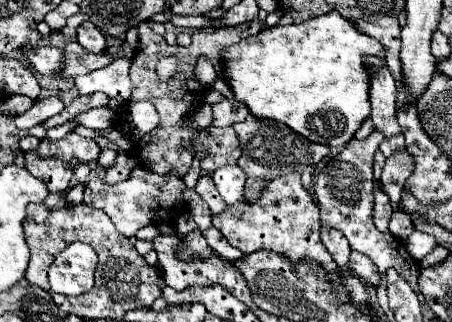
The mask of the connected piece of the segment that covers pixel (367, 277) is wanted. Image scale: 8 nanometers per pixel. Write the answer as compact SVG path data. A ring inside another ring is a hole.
M351 251L349 267L357 277L363 277L363 281L369 283L369 285L377 285L379 279L381 279L375 263L367 255L361 255L359 251Z

